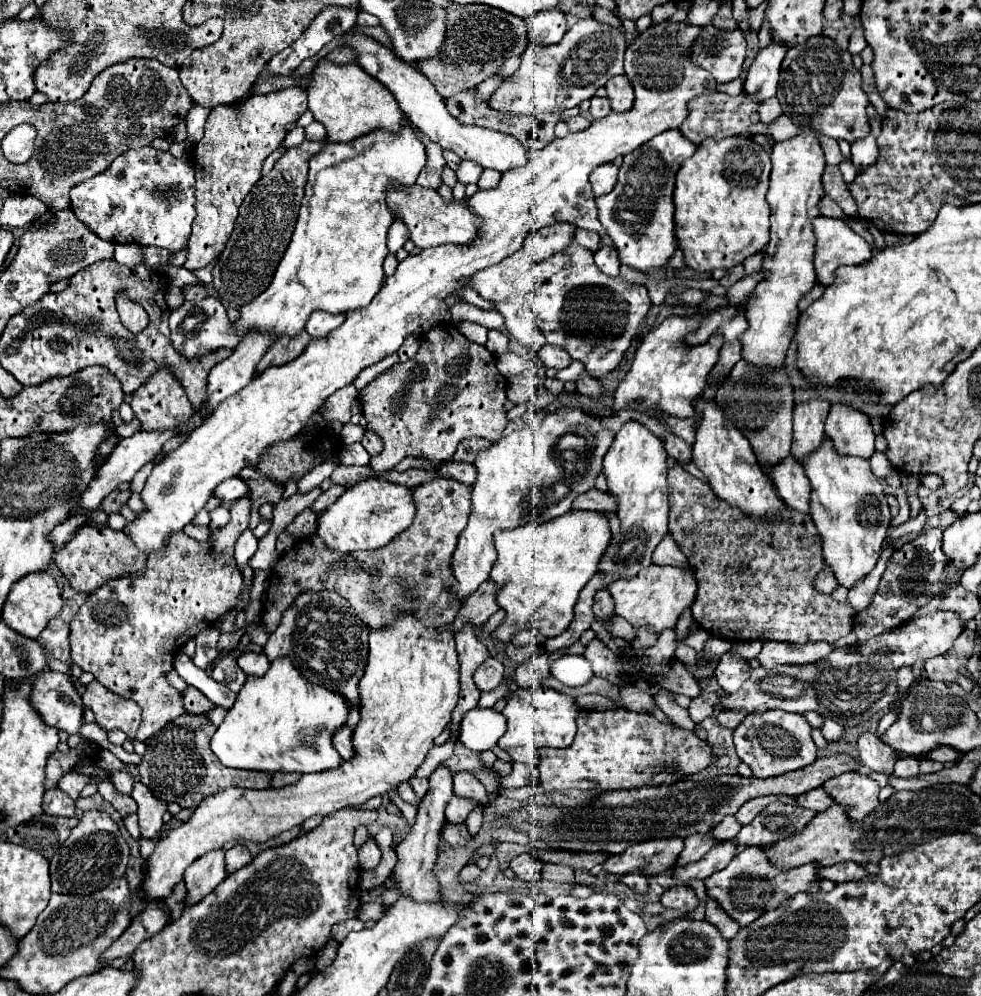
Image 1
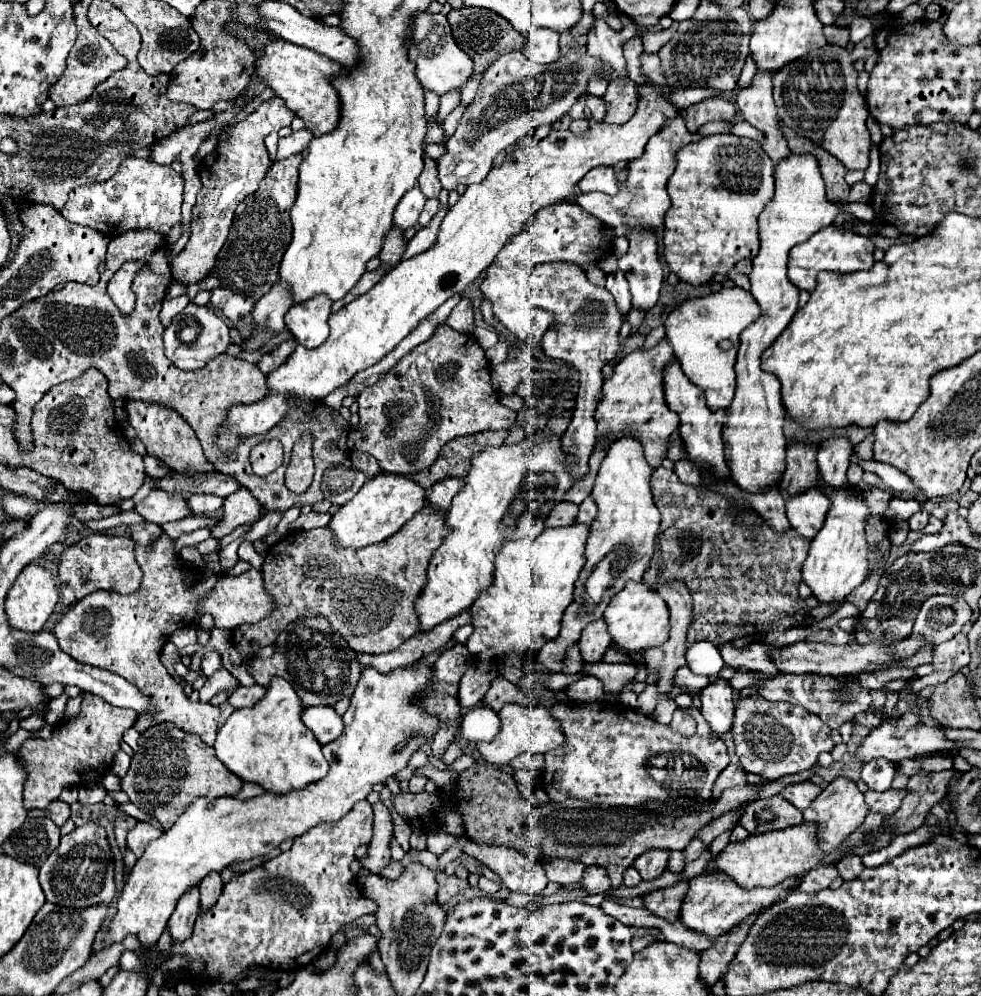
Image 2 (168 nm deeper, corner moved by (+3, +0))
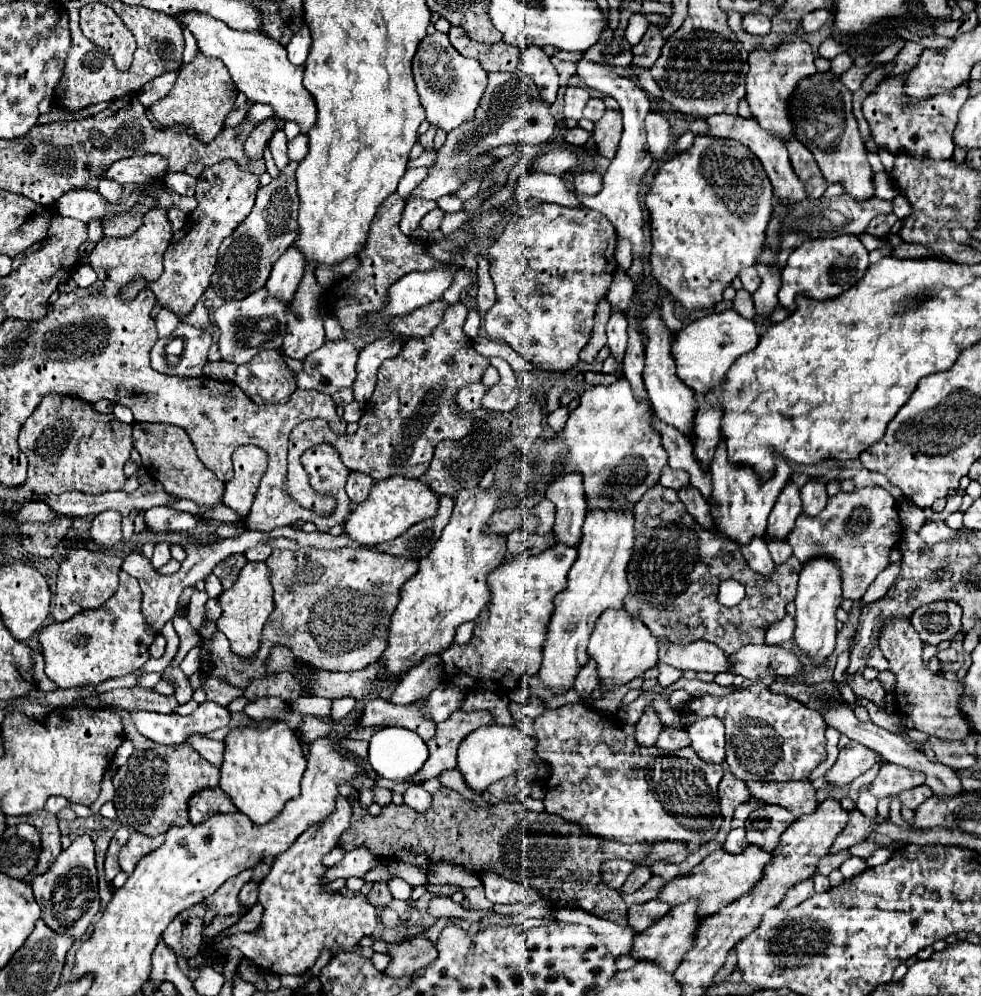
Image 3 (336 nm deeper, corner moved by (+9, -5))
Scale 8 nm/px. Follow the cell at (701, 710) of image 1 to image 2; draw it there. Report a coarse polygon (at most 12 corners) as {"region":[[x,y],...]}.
{"region":[[677,709],[671,729],[681,735],[695,733],[695,717]]}

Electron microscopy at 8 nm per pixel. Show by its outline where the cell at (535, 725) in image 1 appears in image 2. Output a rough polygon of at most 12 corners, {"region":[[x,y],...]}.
{"region":[[507,703],[501,733],[477,749],[491,765],[563,745],[551,705]]}

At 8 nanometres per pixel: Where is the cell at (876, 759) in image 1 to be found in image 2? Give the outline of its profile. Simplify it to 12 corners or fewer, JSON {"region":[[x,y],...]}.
{"region":[[883,757],[863,765],[861,779],[873,791],[887,791],[895,763]]}

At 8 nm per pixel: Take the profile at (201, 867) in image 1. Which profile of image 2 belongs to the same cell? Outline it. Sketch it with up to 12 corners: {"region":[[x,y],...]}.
{"region":[[199,885],[191,887],[169,919],[173,941],[193,933],[199,913]]}

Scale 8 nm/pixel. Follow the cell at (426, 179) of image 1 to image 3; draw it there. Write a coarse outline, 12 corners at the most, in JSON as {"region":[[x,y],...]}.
{"region":[[409,198],[401,232],[411,236],[421,218],[437,208],[435,202]]}

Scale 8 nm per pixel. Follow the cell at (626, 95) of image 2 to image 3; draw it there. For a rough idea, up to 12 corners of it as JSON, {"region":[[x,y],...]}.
{"region":[[607,110],[591,138],[595,152],[611,160],[617,152],[621,112]]}

